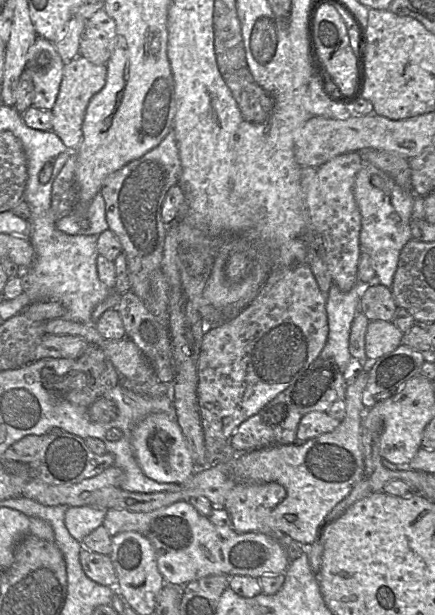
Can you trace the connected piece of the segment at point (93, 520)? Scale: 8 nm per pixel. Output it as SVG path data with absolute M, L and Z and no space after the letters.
M91 506L69 507L65 514L66 528L82 543L87 535L103 525L107 510Z

